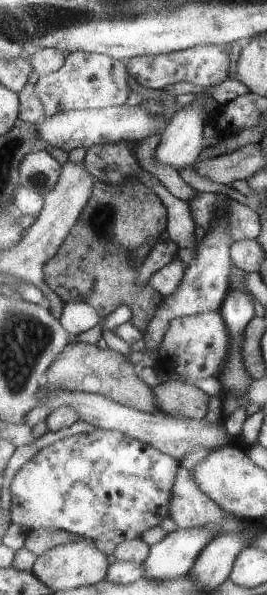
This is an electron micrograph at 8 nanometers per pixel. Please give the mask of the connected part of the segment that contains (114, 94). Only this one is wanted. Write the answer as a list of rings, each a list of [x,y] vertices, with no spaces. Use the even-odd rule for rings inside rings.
[[[76,51],[67,56],[60,70],[40,76],[37,93],[47,106],[45,117],[64,111],[115,107],[124,105],[130,98],[130,76],[126,61],[102,53]]]

